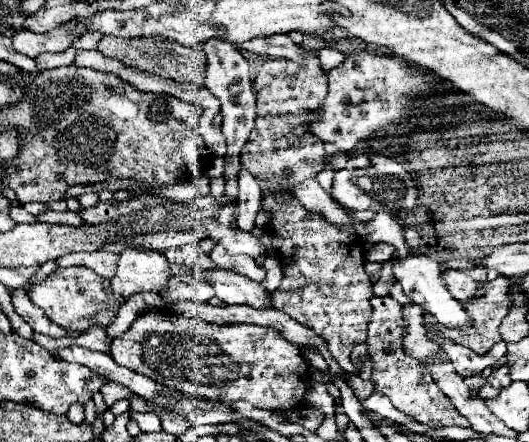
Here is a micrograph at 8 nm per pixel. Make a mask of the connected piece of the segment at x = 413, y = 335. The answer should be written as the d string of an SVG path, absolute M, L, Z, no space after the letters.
M415 304L415 306L405 306L403 314L407 316L407 342L405 342L405 350L419 358L419 360L431 360L435 356L437 350L441 350L441 346L437 346L435 342L431 342L425 336L425 326L423 326L423 310Z

